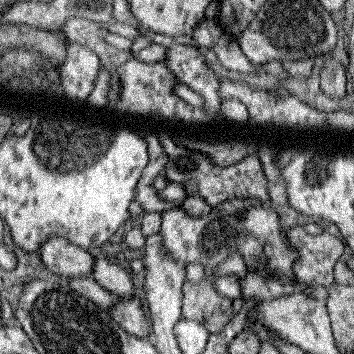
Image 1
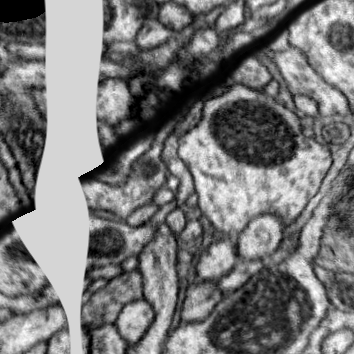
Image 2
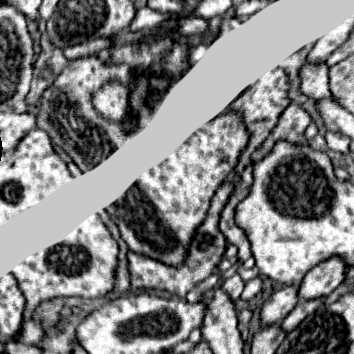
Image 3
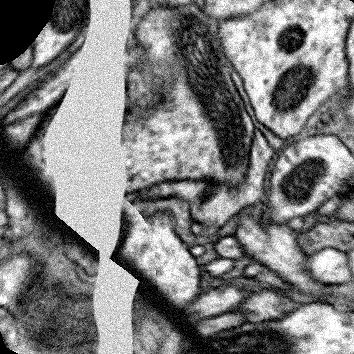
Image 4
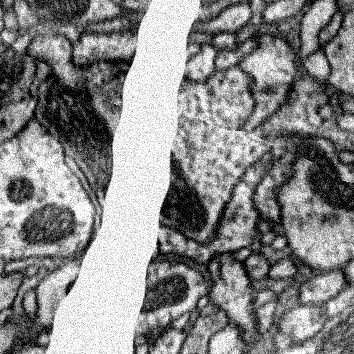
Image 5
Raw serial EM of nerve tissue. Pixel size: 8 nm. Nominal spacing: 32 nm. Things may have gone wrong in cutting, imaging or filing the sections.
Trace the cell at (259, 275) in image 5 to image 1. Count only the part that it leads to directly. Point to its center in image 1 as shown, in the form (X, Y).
(150, 223)

